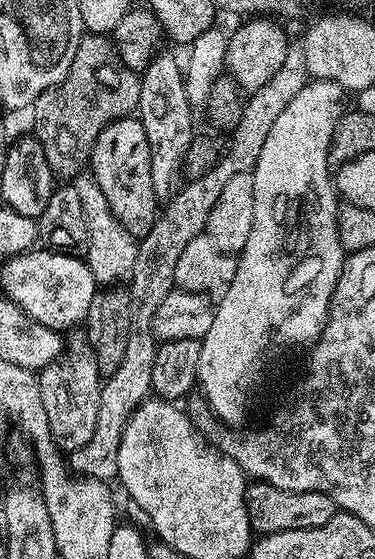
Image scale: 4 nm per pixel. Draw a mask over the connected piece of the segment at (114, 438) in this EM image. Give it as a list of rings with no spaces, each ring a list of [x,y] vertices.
[[[288,46],[281,69],[277,69],[277,73],[273,73],[271,80],[261,85],[261,89],[246,96],[240,120],[230,132],[229,142],[220,159],[200,179],[184,182],[179,192],[172,199],[166,200],[164,207],[167,208],[158,212],[153,229],[149,229],[149,233],[138,240],[137,265],[133,265],[129,280],[129,342],[125,345],[124,358],[117,367],[117,372],[108,376],[100,388],[97,424],[93,435],[85,446],[68,454],[67,465],[74,474],[106,483],[117,477],[117,449],[123,439],[124,425],[151,391],[153,358],[156,356],[157,346],[155,334],[151,331],[153,313],[157,313],[161,301],[165,301],[167,294],[175,287],[177,257],[181,257],[181,249],[185,249],[191,239],[206,232],[209,213],[213,211],[213,205],[217,205],[217,197],[221,197],[225,184],[232,177],[237,177],[237,173],[254,171],[273,121],[277,121],[277,116],[285,110],[285,105],[289,105],[289,101],[293,101],[293,97],[301,93],[308,81],[302,46]]]

